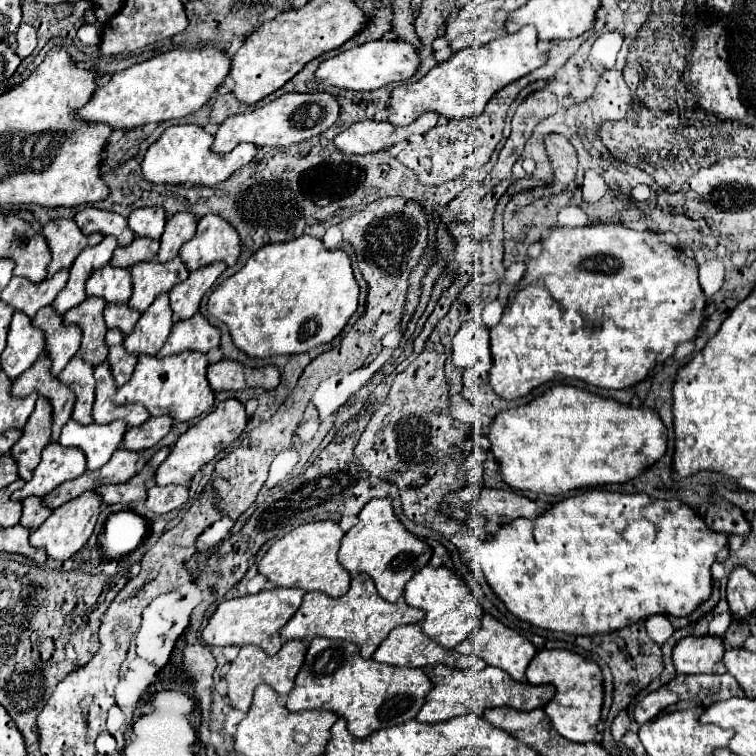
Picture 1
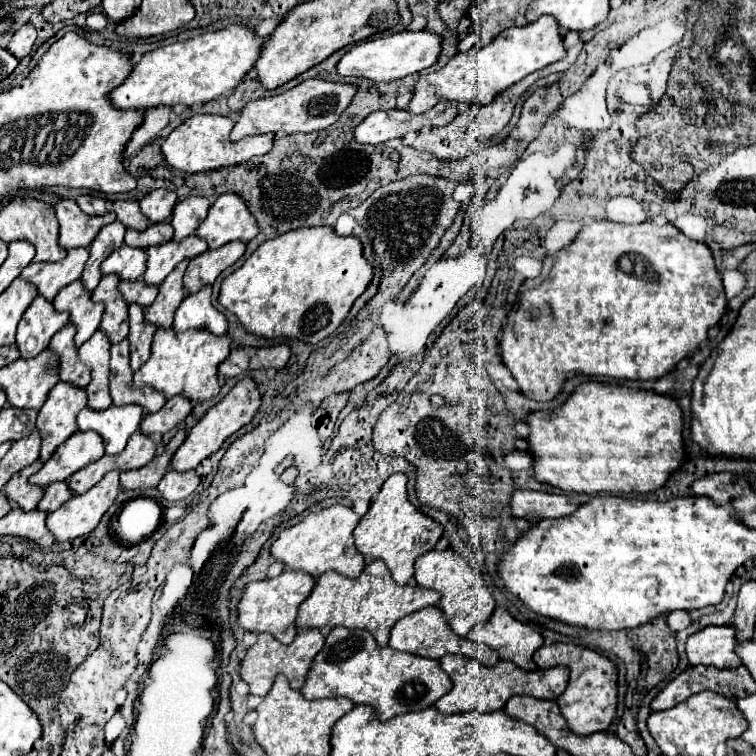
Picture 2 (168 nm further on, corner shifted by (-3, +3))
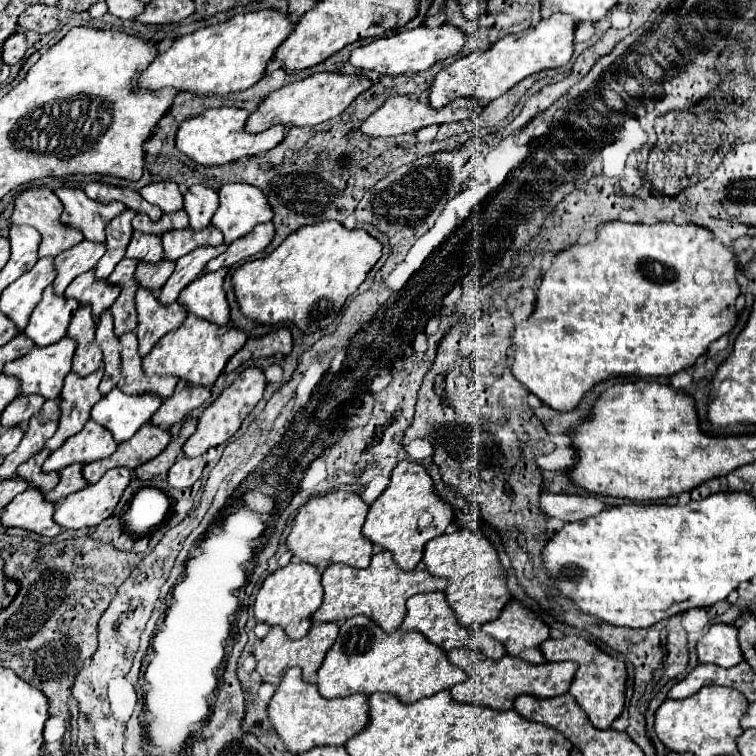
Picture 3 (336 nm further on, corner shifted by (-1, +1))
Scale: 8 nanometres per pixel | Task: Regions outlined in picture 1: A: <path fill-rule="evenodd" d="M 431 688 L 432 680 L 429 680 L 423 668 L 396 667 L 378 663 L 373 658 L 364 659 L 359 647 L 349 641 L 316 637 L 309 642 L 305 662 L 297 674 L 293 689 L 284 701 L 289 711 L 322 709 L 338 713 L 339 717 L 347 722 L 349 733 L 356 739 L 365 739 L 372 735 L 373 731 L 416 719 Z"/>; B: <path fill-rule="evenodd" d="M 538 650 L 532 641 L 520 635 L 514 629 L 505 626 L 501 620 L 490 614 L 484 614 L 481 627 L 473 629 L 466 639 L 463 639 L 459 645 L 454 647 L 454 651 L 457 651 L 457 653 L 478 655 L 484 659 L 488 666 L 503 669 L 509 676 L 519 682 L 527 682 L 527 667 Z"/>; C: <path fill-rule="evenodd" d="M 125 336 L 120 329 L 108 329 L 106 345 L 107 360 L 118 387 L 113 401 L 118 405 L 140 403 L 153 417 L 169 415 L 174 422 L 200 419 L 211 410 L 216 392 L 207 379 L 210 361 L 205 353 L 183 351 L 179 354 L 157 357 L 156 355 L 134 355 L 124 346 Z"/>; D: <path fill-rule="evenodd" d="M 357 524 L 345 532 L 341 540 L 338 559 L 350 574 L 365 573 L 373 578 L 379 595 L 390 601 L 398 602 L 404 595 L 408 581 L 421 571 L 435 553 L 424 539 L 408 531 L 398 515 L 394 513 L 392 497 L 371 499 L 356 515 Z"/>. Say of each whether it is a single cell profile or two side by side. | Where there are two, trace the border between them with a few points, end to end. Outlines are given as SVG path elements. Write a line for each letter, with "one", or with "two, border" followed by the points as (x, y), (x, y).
A: one
B: one
C: two, border (138, 356), (129, 378), (118, 388)
D: one

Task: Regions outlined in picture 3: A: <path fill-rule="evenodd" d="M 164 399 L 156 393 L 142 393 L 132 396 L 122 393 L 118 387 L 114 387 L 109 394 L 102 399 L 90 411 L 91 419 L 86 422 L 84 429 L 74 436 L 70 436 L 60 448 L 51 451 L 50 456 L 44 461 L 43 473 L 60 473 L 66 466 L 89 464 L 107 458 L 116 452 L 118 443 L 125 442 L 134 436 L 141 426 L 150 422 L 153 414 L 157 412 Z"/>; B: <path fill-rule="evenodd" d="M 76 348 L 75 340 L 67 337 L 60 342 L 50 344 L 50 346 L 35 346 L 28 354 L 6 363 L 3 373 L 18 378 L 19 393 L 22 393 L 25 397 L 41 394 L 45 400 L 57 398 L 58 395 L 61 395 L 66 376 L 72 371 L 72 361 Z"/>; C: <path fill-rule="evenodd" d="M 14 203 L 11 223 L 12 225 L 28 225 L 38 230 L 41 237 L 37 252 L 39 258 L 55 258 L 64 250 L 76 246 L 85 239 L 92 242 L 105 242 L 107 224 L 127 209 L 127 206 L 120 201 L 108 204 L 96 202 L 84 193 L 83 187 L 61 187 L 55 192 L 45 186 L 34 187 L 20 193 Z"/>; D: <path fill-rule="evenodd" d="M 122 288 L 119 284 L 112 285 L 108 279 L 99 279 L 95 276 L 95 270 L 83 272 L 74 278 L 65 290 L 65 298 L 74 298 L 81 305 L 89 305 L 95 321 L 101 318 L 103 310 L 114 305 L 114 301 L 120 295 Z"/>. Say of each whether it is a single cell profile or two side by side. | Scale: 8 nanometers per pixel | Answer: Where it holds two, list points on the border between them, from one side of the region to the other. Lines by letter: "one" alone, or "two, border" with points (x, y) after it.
A: two, border (91, 419), (103, 425), (112, 434), (113, 439), (117, 443)
B: one
C: two, border (55, 192), (63, 206), (60, 214), (61, 221), (76, 228), (85, 238)
D: one

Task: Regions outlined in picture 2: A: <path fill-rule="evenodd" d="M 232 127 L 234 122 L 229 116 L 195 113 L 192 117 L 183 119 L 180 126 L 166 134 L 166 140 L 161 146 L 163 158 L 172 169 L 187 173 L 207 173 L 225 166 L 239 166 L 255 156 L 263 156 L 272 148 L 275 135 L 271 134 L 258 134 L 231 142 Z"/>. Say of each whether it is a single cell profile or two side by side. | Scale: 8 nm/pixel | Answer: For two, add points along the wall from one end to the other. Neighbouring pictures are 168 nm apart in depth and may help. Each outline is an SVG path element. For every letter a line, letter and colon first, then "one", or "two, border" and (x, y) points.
A: one

